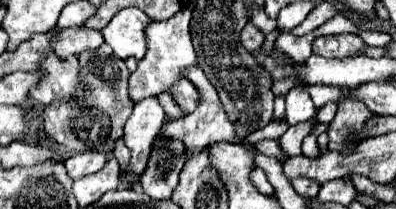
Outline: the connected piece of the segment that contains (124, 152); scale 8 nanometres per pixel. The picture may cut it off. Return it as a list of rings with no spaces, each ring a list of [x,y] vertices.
[[[118,139],[118,141],[116,141],[112,155],[116,157],[116,161],[120,163],[120,167],[122,167],[122,171],[124,171],[124,165],[128,165],[128,147],[124,145],[124,141],[122,141],[122,139]]]

